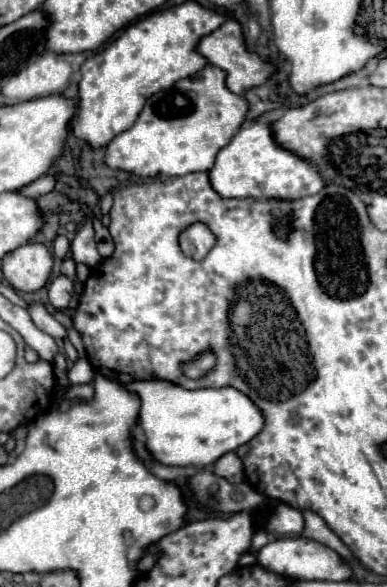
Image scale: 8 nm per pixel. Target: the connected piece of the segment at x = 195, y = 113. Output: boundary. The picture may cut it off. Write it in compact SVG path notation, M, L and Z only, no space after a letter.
M208 65L206 69L198 71L194 77L182 79L174 83L170 89L152 95L146 107L142 109L140 117L136 119L136 123L108 143L106 163L112 169L124 169L140 177L156 177L158 173L168 177L178 177L194 171L210 171L216 153L230 143L230 139L236 135L242 121L246 119L246 113L248 113L246 97L228 91L226 73L220 67Z

